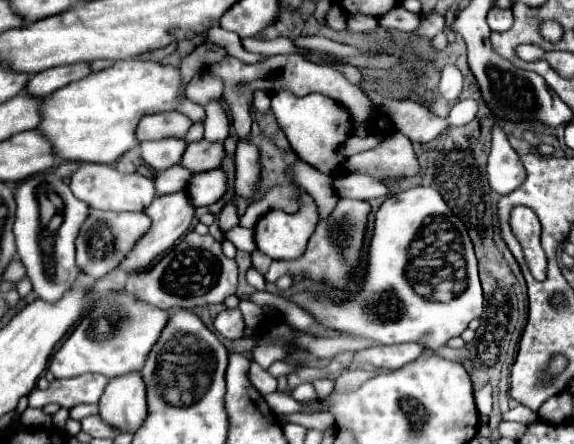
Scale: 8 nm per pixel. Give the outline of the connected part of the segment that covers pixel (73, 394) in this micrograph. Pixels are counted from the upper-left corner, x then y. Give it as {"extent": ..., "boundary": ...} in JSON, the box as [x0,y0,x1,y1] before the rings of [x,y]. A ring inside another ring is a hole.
{"extent":[29,374,107,408],"boundary":[[[81,374],[77,378],[53,380],[47,390],[33,388],[29,398],[29,408],[43,408],[49,402],[57,402],[59,406],[73,408],[81,402],[95,404],[103,394],[107,378],[101,374]]]}

